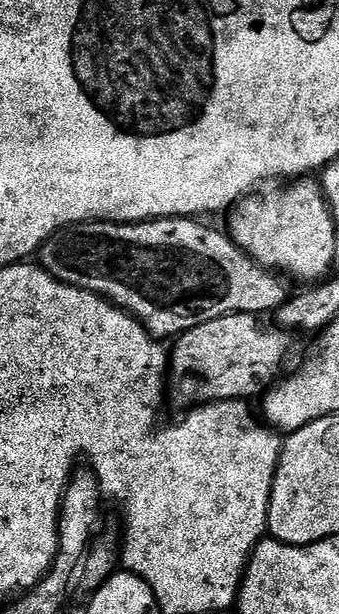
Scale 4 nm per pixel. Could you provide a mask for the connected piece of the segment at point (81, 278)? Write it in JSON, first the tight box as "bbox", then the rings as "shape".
{"bbox":[40,217,288,339],"shape":[[[157,217],[155,221],[136,221],[133,223],[119,223],[116,221],[83,221],[82,224],[67,227],[60,233],[55,233],[53,237],[47,239],[46,244],[40,250],[40,264],[47,269],[57,281],[63,281],[69,285],[75,285],[81,289],[92,291],[96,295],[113,301],[120,309],[131,313],[145,325],[151,337],[155,339],[177,338],[178,334],[188,331],[192,327],[200,327],[200,323],[208,323],[208,319],[220,319],[229,313],[252,313],[255,315],[268,315],[284,304],[288,296],[288,290],[281,276],[275,275],[271,270],[265,269],[262,265],[257,265],[250,256],[238,246],[225,232],[213,229],[210,225],[205,225],[205,220],[192,217]]]}

